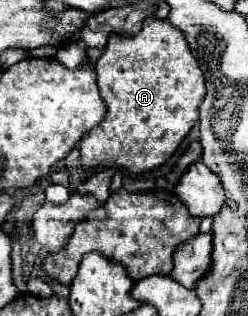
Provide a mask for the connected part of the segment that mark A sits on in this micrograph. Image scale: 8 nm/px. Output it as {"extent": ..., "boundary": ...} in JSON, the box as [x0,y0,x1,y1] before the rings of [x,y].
{"extent":[80,16,206,174],"boundary":[[[152,16],[144,20],[144,28],[136,36],[110,34],[106,48],[96,62],[96,74],[100,96],[106,102],[106,116],[80,140],[80,164],[84,168],[116,166],[126,168],[132,174],[162,166],[176,152],[190,128],[198,122],[198,108],[206,96],[202,70],[188,48],[184,32],[176,30],[176,26],[172,26],[168,20]]]}

